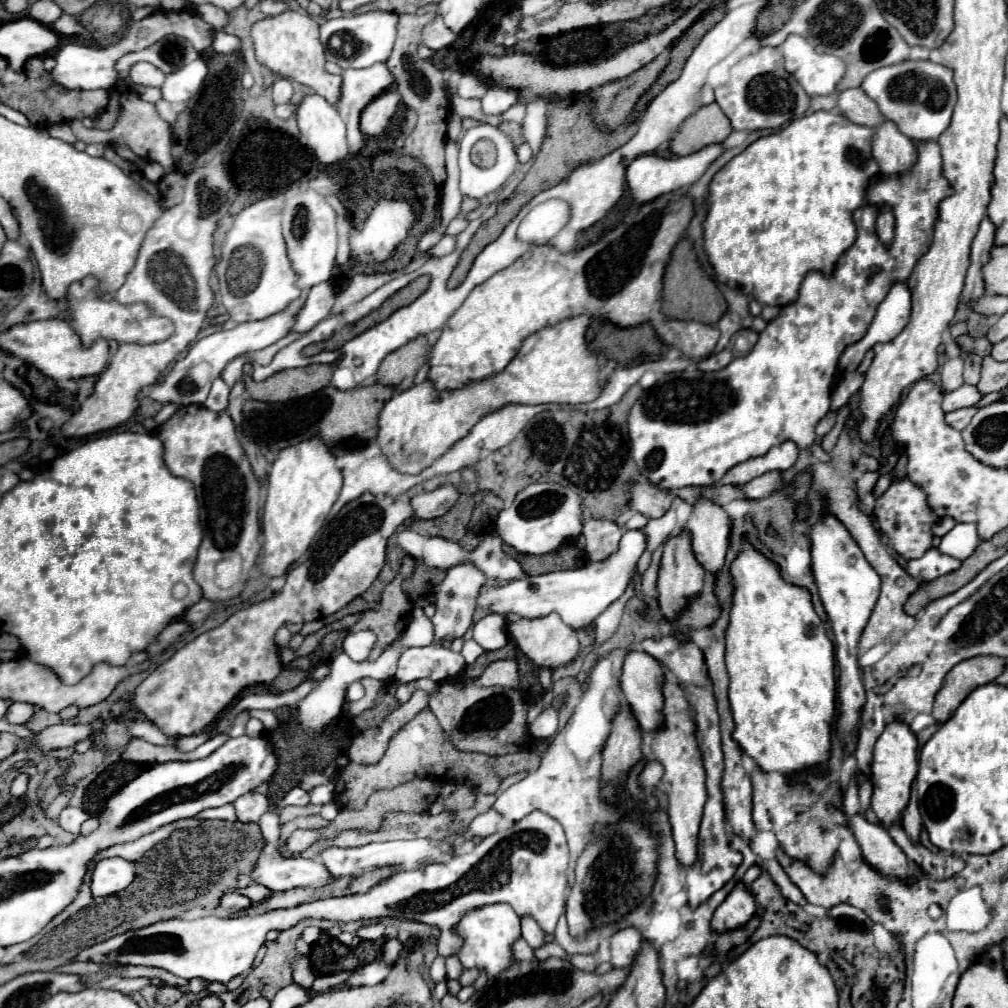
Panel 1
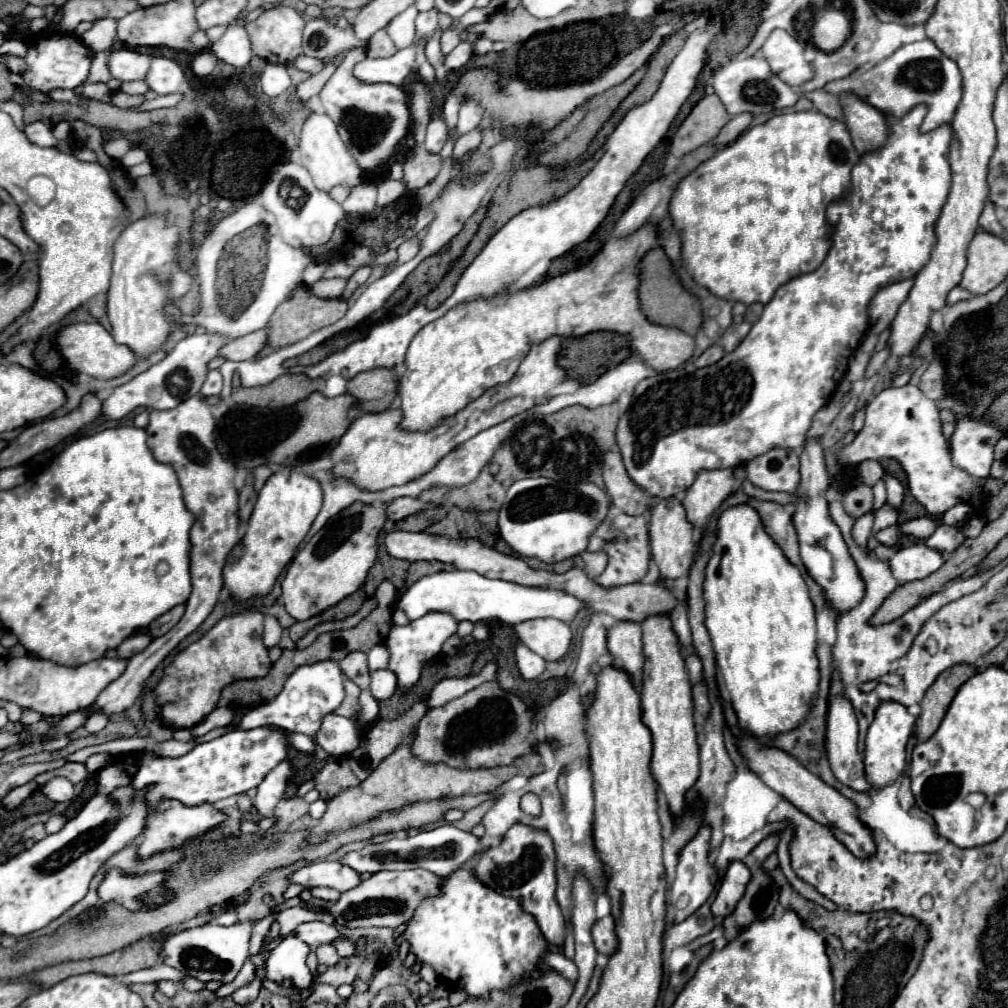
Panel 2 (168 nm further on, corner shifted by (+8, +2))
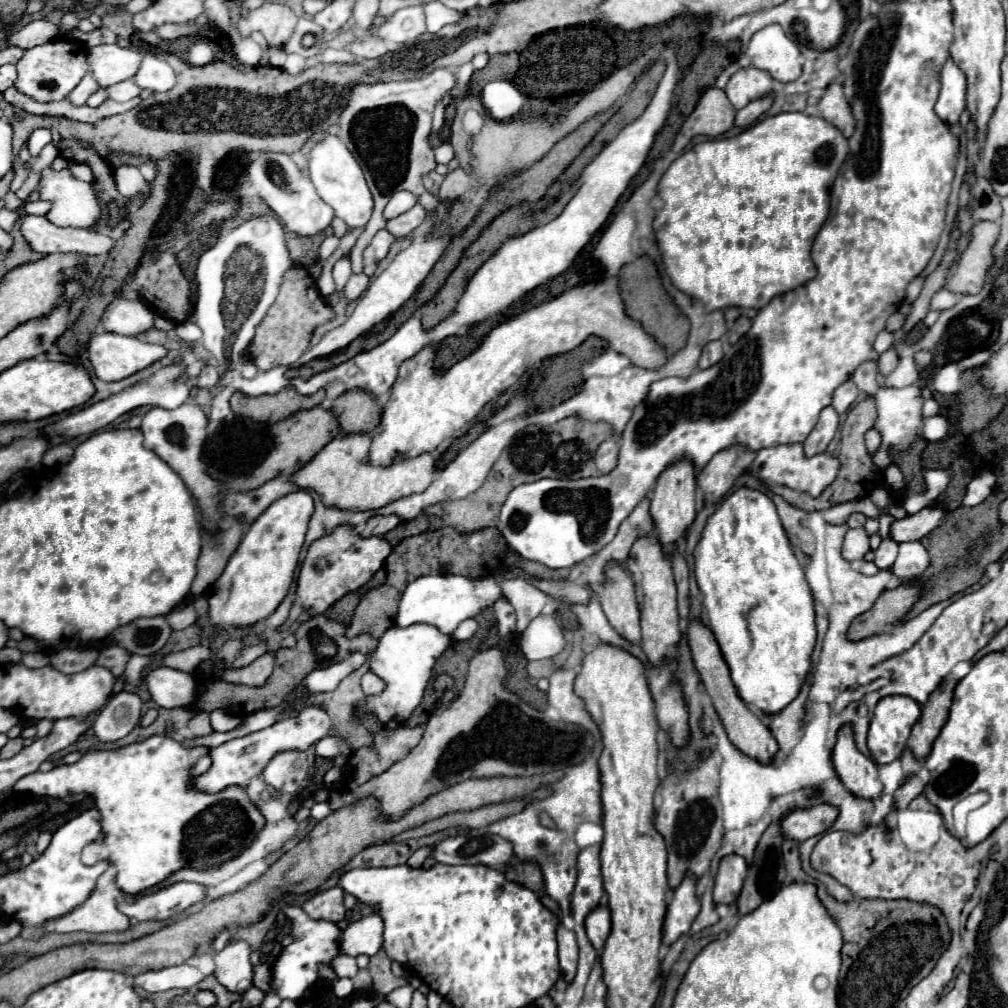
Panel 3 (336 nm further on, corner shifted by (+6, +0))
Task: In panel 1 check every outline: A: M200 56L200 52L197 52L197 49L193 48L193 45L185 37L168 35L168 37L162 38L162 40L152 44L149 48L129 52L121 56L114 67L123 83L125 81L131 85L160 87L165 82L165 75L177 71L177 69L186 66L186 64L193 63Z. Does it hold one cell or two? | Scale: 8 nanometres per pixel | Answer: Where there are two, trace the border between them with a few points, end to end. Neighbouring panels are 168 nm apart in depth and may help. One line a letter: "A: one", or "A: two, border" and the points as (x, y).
A: two, border (165, 74), (153, 63), (141, 60), (137, 61), (129, 69), (129, 81)

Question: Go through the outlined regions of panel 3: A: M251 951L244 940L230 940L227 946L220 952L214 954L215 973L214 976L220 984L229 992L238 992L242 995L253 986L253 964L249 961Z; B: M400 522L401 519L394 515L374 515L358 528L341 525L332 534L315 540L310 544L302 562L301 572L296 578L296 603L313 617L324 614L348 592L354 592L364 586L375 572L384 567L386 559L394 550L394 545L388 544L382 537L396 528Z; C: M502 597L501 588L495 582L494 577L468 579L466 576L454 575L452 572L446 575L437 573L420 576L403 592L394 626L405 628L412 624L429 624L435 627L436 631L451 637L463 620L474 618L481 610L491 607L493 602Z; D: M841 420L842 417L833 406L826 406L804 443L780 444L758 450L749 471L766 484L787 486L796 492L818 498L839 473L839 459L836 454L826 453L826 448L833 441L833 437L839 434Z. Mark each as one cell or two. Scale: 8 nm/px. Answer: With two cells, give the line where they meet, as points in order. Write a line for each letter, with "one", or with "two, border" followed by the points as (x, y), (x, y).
A: one
B: two, border (357, 528), (357, 532), (363, 537), (371, 535), (381, 537)
C: one
D: two, border (803, 443), (803, 450), (808, 456), (815, 453), (825, 453)

